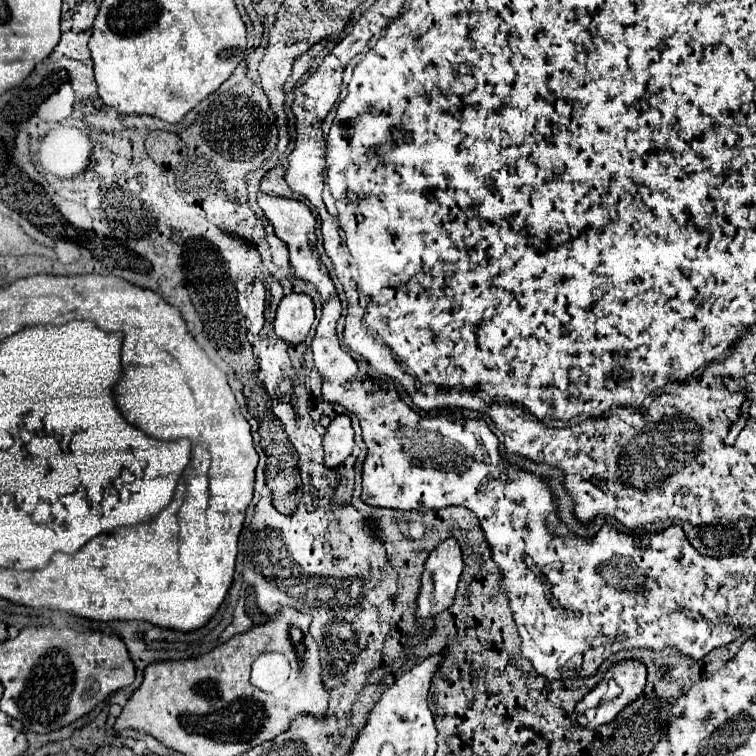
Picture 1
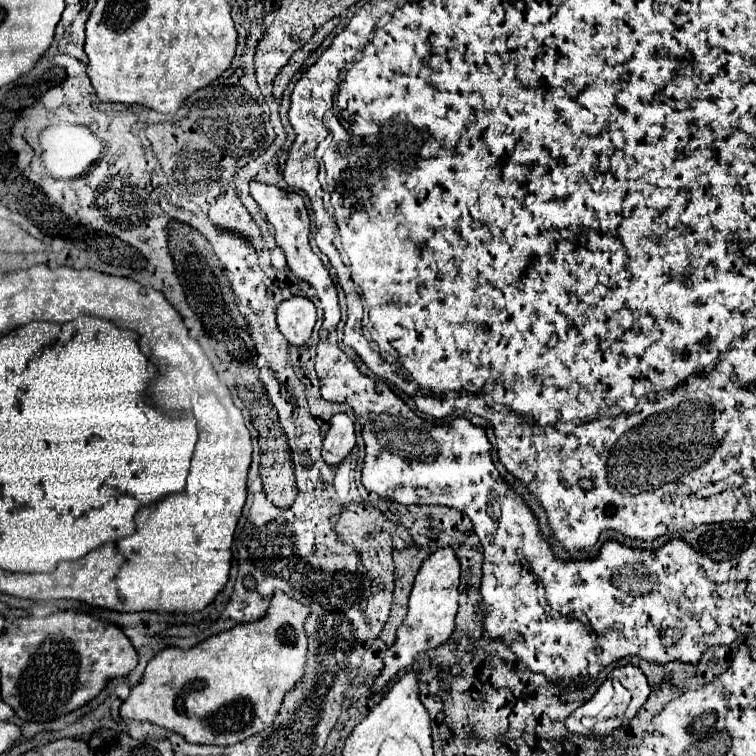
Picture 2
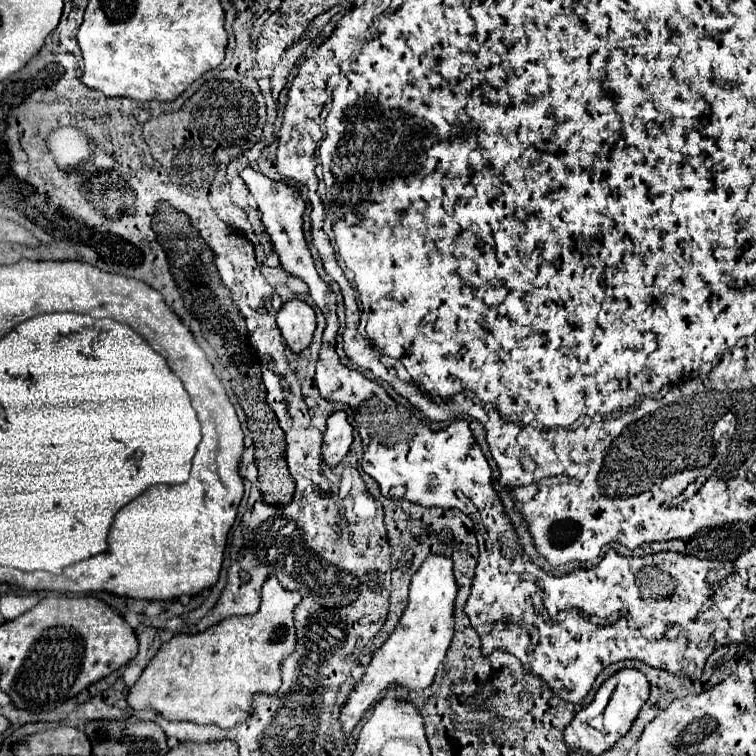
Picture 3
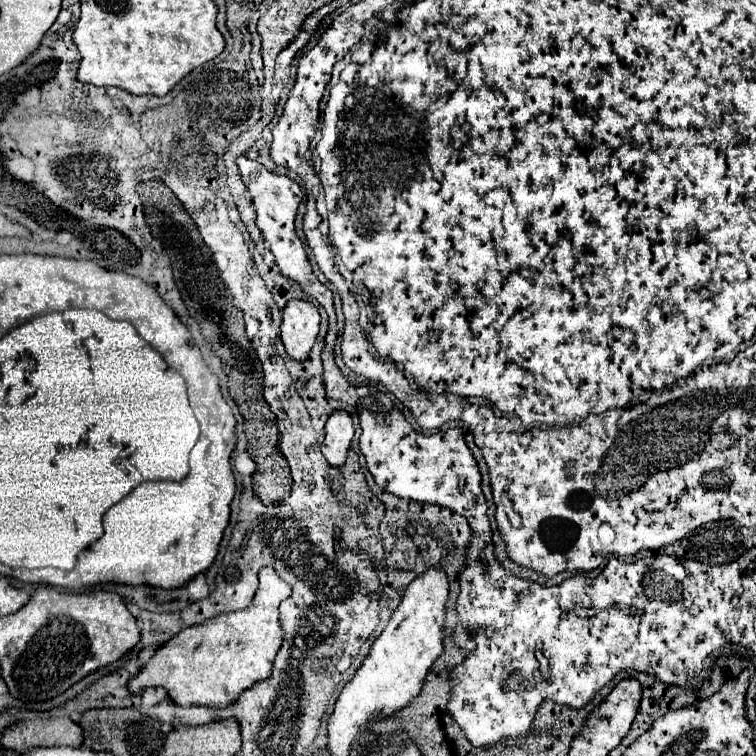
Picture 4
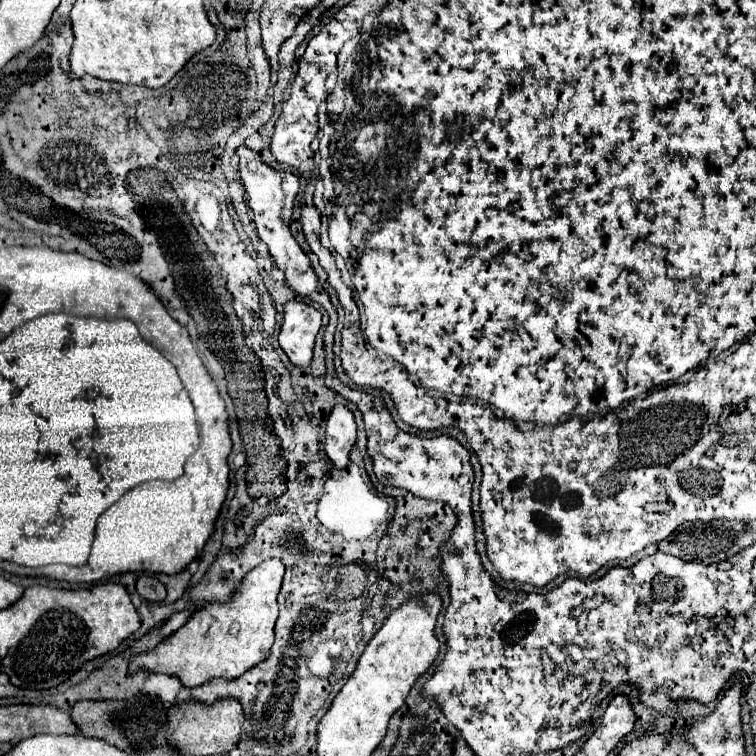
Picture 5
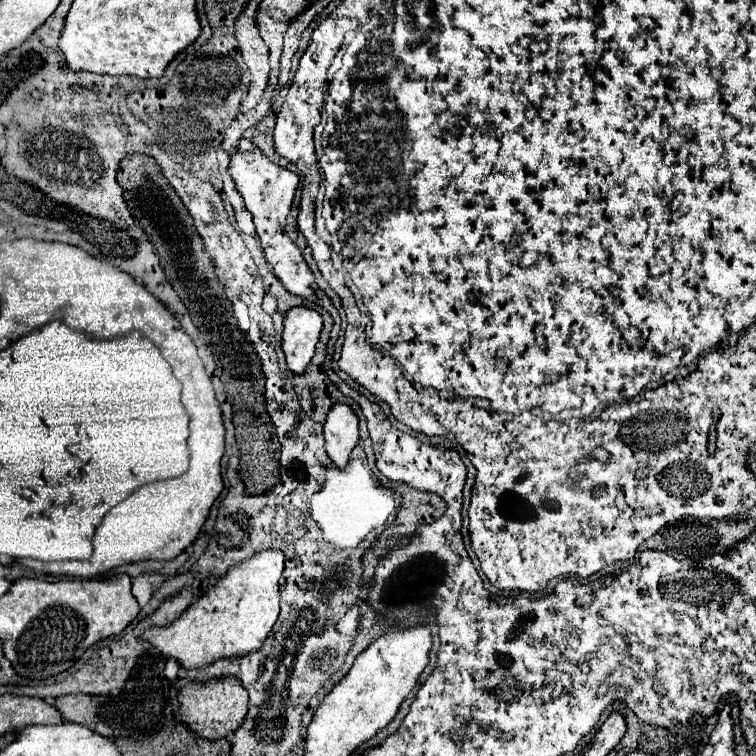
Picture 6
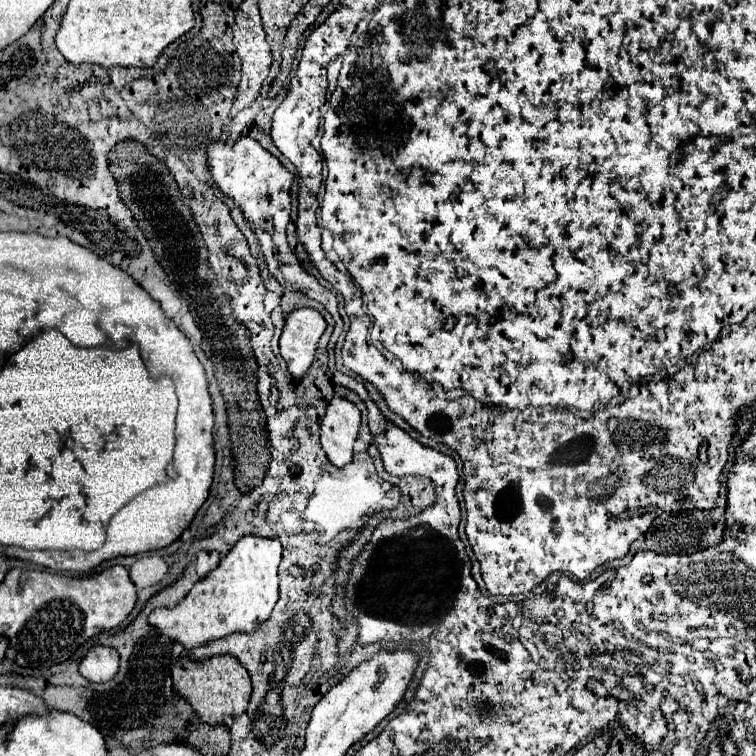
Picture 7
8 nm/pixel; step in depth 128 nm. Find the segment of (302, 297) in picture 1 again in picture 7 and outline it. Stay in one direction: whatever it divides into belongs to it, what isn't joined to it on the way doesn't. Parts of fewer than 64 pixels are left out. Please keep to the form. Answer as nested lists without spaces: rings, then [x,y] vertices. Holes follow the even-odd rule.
[[[298,308],[290,312],[280,336],[280,354],[294,378],[302,378],[310,368],[320,336],[326,330],[326,320],[314,308]]]

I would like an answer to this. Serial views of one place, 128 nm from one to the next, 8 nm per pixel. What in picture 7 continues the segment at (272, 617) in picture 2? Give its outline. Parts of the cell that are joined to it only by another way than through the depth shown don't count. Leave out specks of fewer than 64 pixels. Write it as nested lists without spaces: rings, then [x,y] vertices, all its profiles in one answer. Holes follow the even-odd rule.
[[[244,536],[220,560],[220,564],[172,608],[152,610],[148,622],[162,634],[184,644],[184,648],[200,646],[214,638],[224,638],[232,632],[252,632],[258,622],[268,620],[278,600],[278,564],[282,546],[276,538]]]

